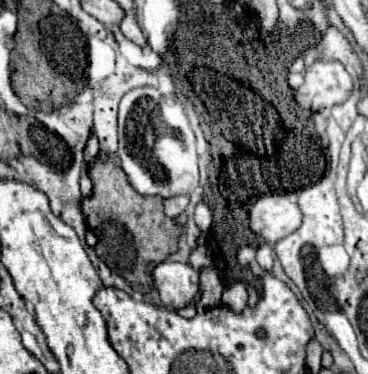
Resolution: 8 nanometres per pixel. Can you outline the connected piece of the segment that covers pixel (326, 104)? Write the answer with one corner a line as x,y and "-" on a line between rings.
314,62
304,72
304,84
294,92
298,106
310,112
328,112
352,94
352,76
340,62

